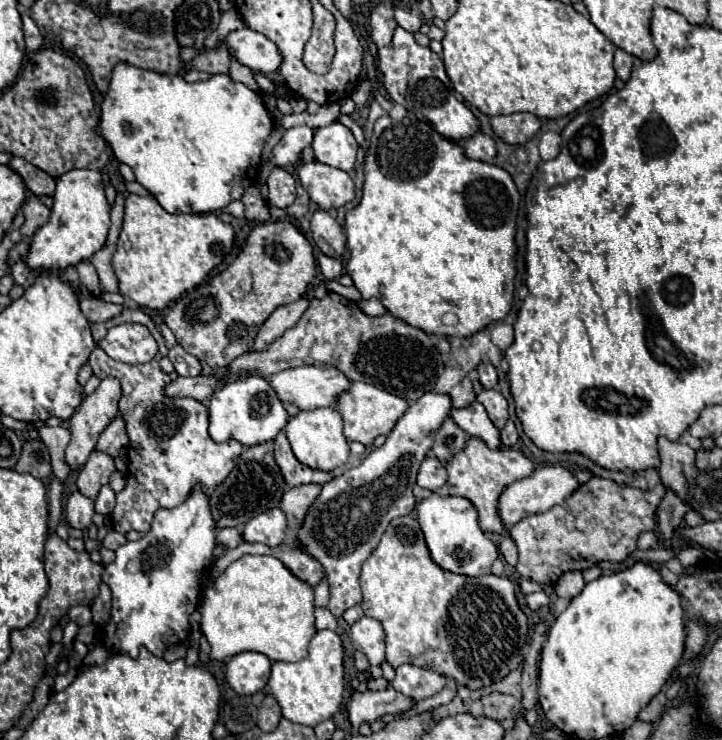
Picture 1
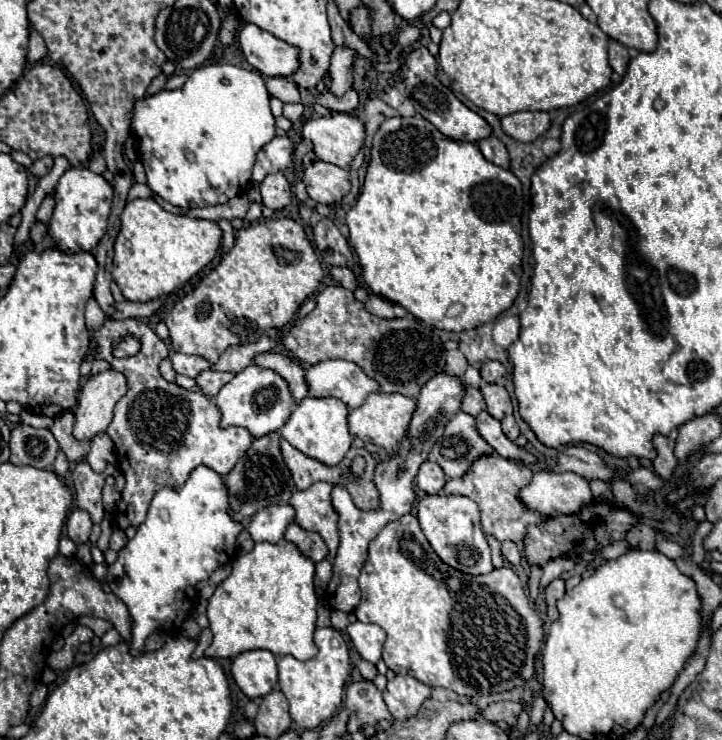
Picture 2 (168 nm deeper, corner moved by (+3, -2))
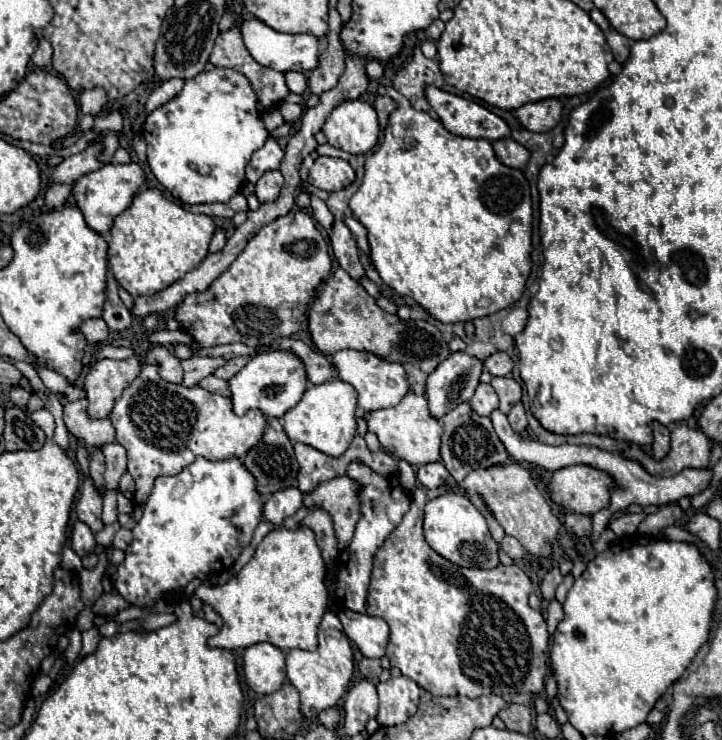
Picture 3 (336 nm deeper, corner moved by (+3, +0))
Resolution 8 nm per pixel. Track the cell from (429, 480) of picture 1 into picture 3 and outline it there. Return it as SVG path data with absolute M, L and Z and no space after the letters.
M440 461L420 465L420 467L418 467L418 471L416 471L418 481L420 481L426 489L438 489L440 485L444 485L444 483L446 483L448 475L450 475L450 473L446 471L446 467L444 467Z

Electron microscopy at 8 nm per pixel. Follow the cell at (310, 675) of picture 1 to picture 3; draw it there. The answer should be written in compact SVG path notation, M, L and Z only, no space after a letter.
M326 613L322 617L318 629L318 651L310 653L302 649L292 649L286 655L286 675L300 693L300 711L306 719L316 719L322 711L334 707L346 693L352 673L354 673L354 659L350 641L342 629L342 623L332 613Z

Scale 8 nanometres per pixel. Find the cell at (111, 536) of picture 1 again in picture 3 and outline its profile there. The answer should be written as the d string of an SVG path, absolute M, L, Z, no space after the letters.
M122 527L122 529L118 529L118 531L116 531L114 541L112 541L112 547L114 547L114 549L122 549L122 551L124 551L124 549L128 547L128 543L130 543L130 541L132 541L132 533L130 533L128 529L124 529L124 527Z

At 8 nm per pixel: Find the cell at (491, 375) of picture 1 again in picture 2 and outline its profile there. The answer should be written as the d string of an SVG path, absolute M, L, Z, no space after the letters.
M484 361L484 365L480 367L480 373L486 383L496 383L500 377L504 377L506 369L500 361Z

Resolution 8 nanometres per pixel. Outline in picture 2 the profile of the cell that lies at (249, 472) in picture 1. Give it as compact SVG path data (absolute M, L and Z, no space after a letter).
M276 431L254 439L252 447L246 451L246 455L234 465L234 469L226 475L226 485L230 491L230 515L236 521L248 521L252 515L256 515L260 509L268 505L288 503L292 493L296 491L290 469L286 467L282 453L280 453L280 437Z

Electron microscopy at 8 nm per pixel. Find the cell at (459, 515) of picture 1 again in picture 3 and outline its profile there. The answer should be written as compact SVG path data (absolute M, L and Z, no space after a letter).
M450 491L450 493L444 493L426 503L424 537L436 553L440 553L444 559L448 559L460 567L494 569L500 563L498 561L498 545L494 543L482 513L462 493Z

